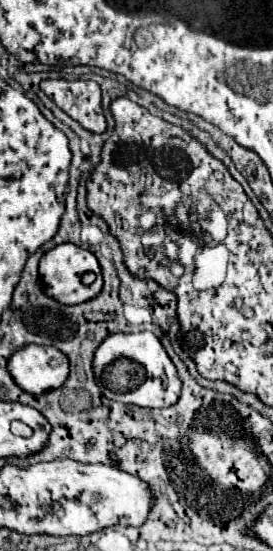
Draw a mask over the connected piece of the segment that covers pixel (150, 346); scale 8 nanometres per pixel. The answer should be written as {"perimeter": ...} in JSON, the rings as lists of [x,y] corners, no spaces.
{"perimeter":[[[151,331],[141,333],[113,333],[107,335],[93,355],[93,373],[95,383],[99,381],[99,389],[103,397],[127,405],[139,407],[169,407],[177,403],[181,393],[181,379],[167,357],[163,345]]]}

